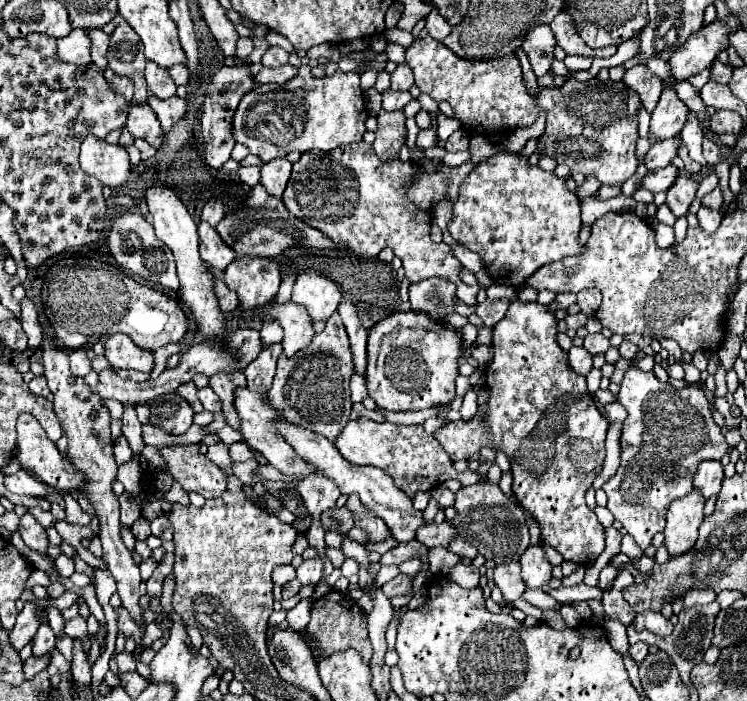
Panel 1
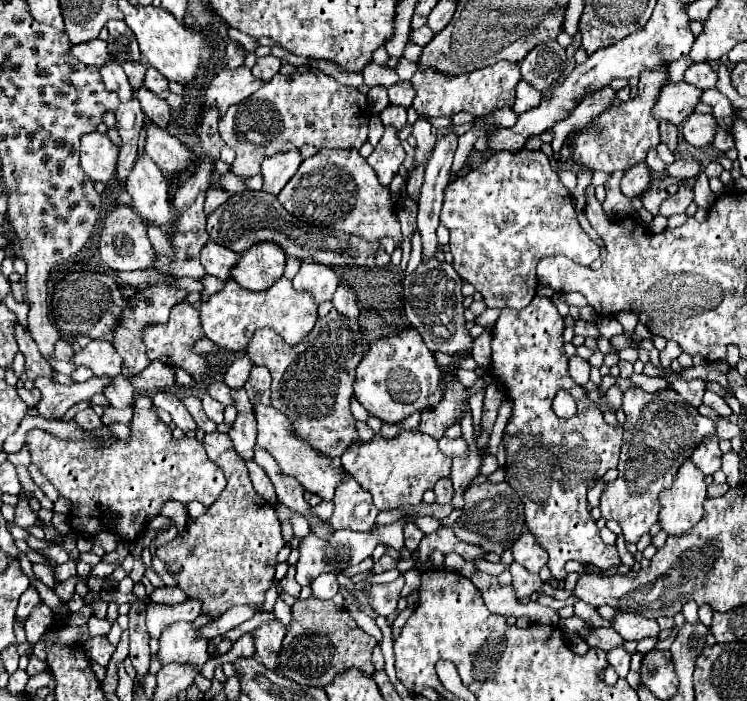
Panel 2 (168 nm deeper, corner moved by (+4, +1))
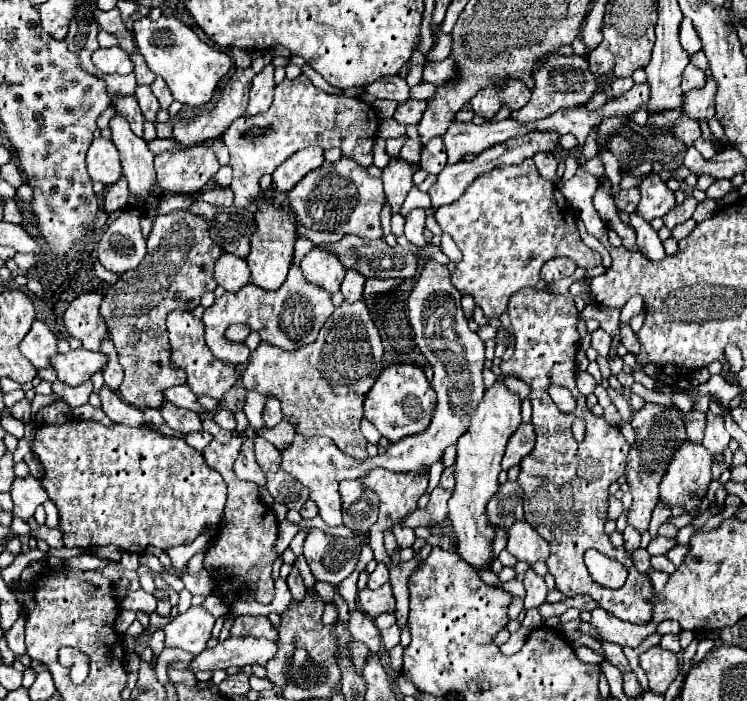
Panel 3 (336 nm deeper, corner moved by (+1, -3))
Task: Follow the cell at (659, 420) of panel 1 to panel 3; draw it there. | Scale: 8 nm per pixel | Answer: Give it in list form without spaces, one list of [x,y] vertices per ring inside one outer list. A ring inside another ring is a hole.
[[[646,403],[640,411],[634,411],[632,427],[636,431],[636,441],[628,453],[626,481],[630,485],[630,493],[632,493],[634,501],[632,501],[626,517],[628,517],[628,525],[638,529],[640,535],[644,535],[648,531],[652,511],[658,503],[660,479],[664,477],[664,471],[668,469],[668,463],[672,461],[674,451],[678,451],[678,447],[684,441],[688,441],[688,437],[686,437],[684,411],[680,411],[678,407],[666,407],[666,405],[656,405],[656,403]]]

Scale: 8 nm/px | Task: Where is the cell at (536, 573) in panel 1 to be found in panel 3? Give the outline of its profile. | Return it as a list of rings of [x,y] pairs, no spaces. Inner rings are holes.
[[[518,521],[508,531],[508,547],[506,547],[518,561],[526,561],[534,565],[538,561],[548,559],[548,541],[544,541],[526,521]]]

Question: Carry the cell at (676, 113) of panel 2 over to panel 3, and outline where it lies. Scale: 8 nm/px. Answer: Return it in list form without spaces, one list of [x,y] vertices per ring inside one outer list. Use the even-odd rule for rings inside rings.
[[[708,79],[704,87],[684,93],[682,113],[690,119],[712,119],[714,117],[714,95],[716,95],[716,81]]]

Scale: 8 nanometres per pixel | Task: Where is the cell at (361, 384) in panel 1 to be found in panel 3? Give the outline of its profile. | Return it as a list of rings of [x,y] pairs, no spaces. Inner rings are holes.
[[[362,419],[360,427],[362,427],[364,437],[366,437],[370,443],[378,443],[378,441],[380,441],[380,433],[378,433],[378,429],[376,429],[368,419]]]

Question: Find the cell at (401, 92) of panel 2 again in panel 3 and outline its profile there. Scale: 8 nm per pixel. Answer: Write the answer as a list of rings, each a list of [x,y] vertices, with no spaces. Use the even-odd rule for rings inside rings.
[[[408,99],[404,103],[398,103],[396,111],[394,111],[394,119],[402,125],[410,125],[410,123],[418,123],[422,113],[424,113],[426,103],[420,103],[416,99]]]

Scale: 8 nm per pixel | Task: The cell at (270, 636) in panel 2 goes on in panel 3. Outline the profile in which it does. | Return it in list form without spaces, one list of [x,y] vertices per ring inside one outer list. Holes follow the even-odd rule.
[[[240,615],[234,619],[234,625],[230,629],[230,635],[234,637],[268,637],[270,641],[276,643],[278,639],[278,629],[272,625],[268,617],[252,617],[252,615]]]

